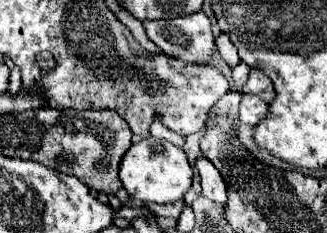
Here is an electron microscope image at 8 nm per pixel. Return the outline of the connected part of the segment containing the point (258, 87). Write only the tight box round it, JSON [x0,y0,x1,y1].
[241,68,275,102]

